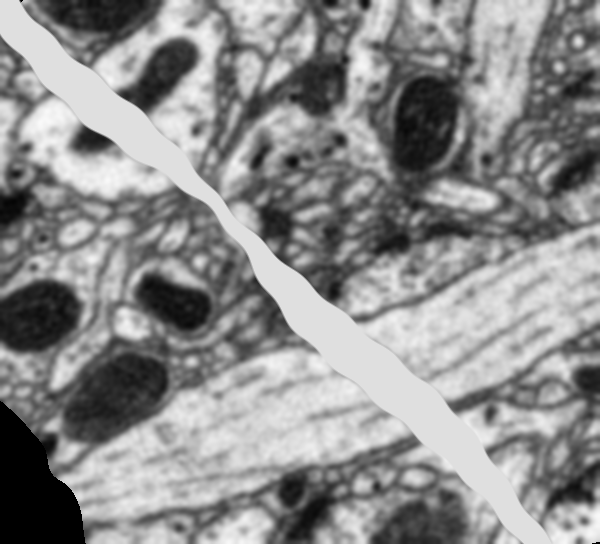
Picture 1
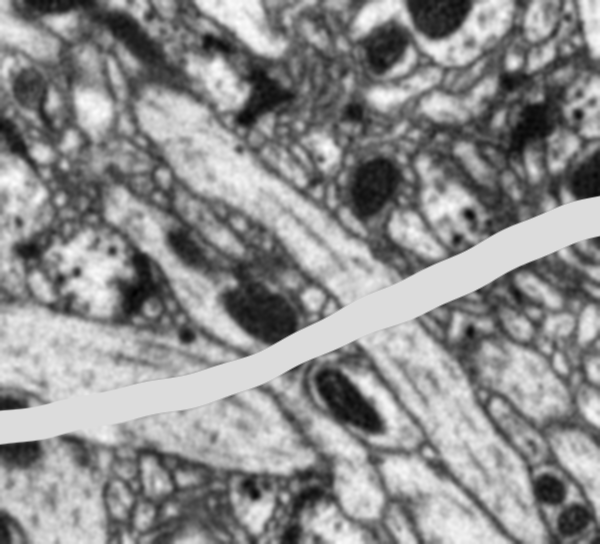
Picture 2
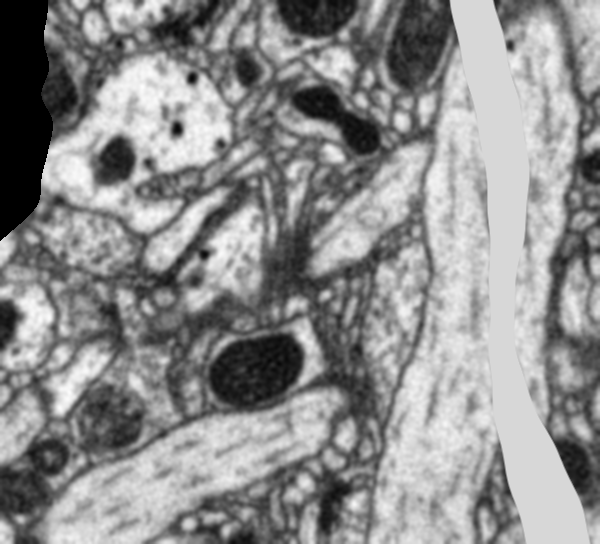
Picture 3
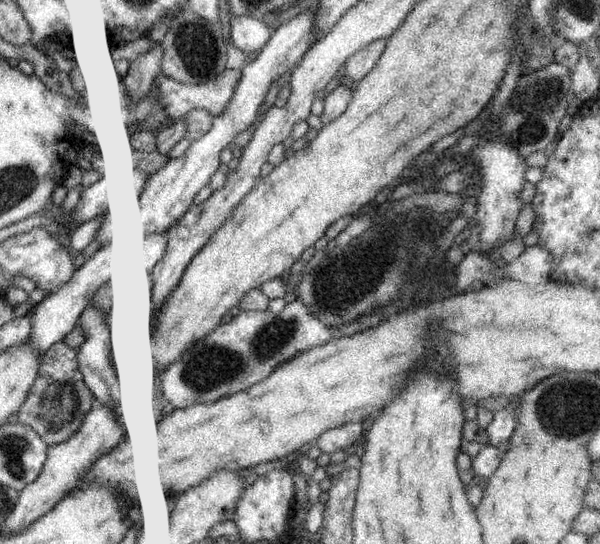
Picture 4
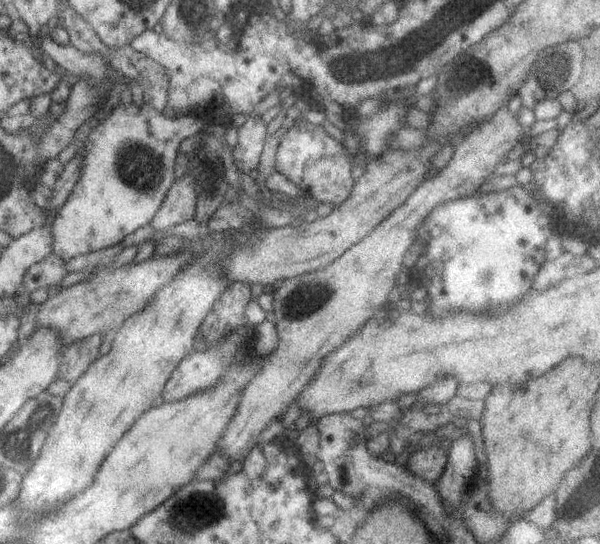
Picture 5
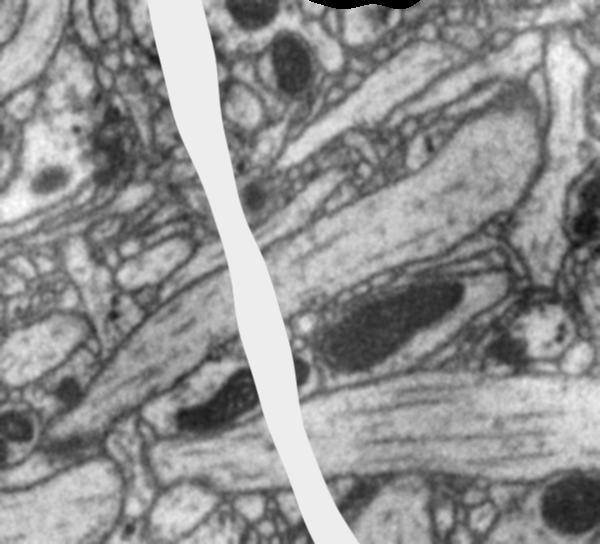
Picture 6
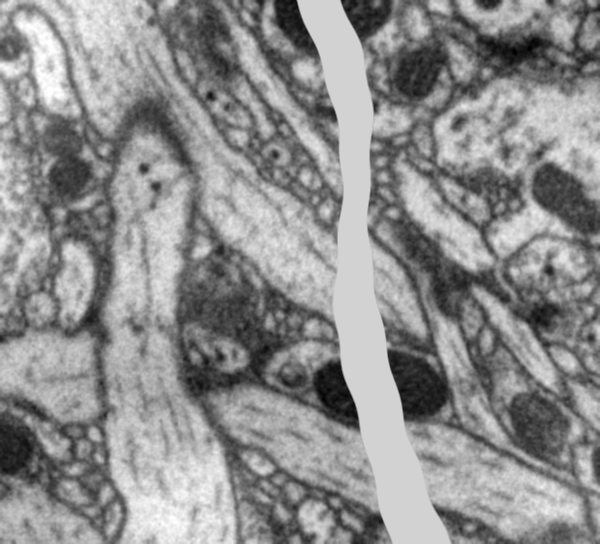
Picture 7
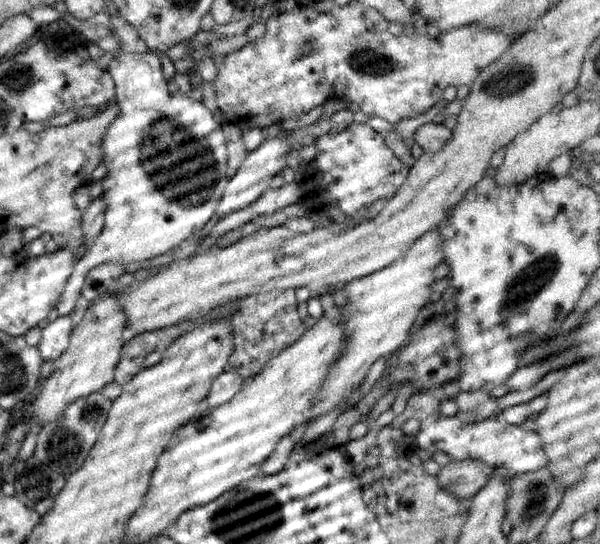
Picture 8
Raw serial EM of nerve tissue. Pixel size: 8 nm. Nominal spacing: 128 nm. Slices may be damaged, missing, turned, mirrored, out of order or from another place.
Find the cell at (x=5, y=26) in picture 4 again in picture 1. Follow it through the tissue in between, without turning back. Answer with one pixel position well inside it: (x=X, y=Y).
(x=33, y=84)

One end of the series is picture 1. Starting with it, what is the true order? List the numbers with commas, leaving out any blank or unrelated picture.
1, 3, 7, 4, 6, 2, 5, 8

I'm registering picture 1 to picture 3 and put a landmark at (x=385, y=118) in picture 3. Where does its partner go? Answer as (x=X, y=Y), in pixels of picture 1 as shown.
(x=177, y=345)

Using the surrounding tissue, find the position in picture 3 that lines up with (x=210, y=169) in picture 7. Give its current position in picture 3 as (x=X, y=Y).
(x=428, y=155)

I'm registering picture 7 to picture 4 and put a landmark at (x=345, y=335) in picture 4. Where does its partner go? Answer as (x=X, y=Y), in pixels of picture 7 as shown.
(x=232, y=370)

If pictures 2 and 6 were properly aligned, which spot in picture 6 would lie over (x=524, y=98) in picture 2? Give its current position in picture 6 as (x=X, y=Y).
(x=105, y=93)

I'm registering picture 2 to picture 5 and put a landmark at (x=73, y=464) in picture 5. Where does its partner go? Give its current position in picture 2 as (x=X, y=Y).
(x=518, y=530)

